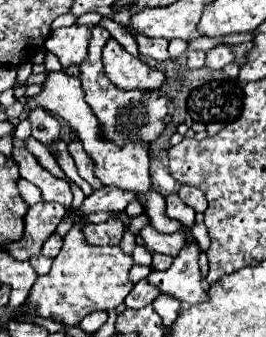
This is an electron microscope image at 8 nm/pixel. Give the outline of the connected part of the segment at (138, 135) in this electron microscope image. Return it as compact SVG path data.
M95 25L93 27L93 37L91 37L91 45L89 45L89 57L79 65L81 69L81 83L83 83L83 91L85 91L85 101L93 107L101 127L103 127L103 135L119 145L129 143L129 141L155 141L161 131L165 129L165 123L169 121L169 105L171 101L155 91L119 91L111 81L107 81L107 75L103 71L103 63L101 63L101 49L109 39L109 31L105 31L103 27Z

